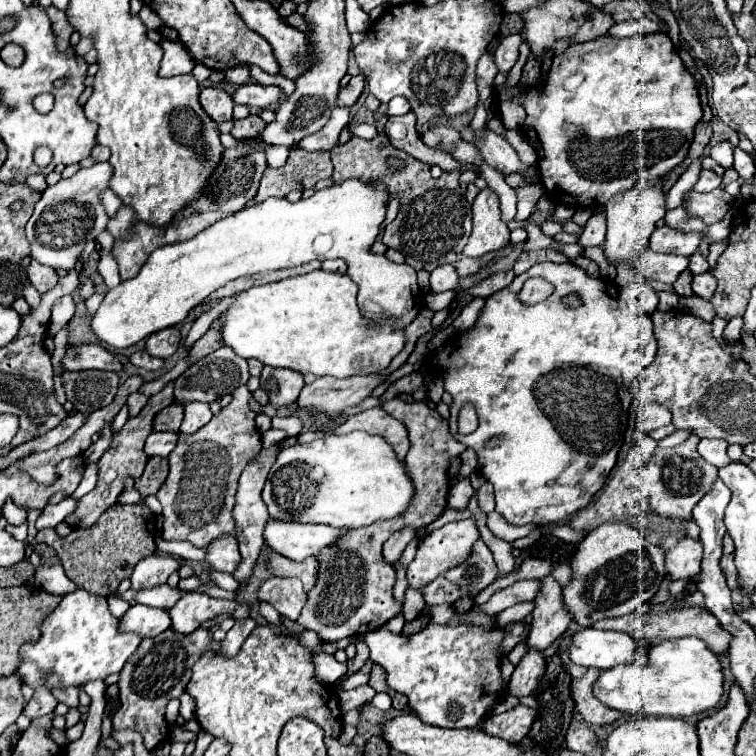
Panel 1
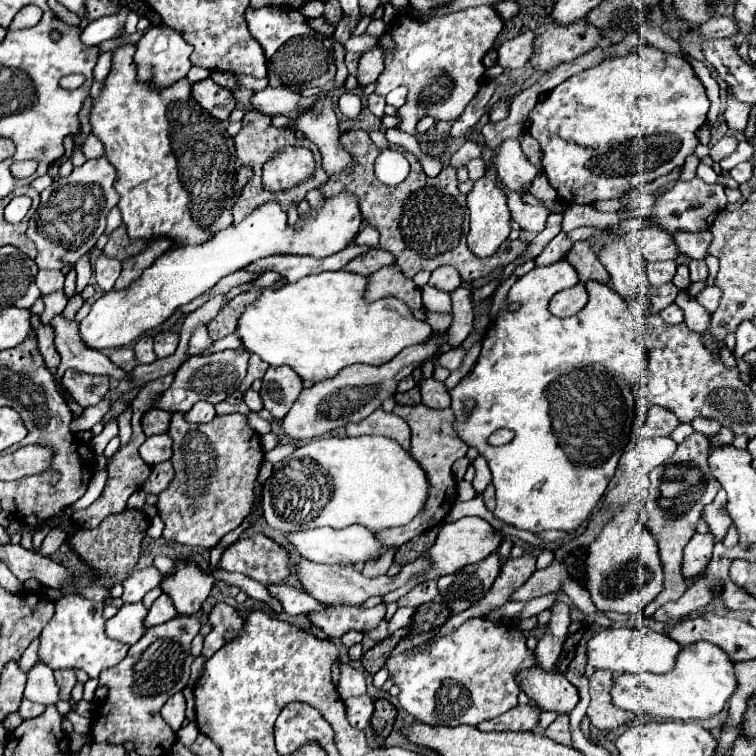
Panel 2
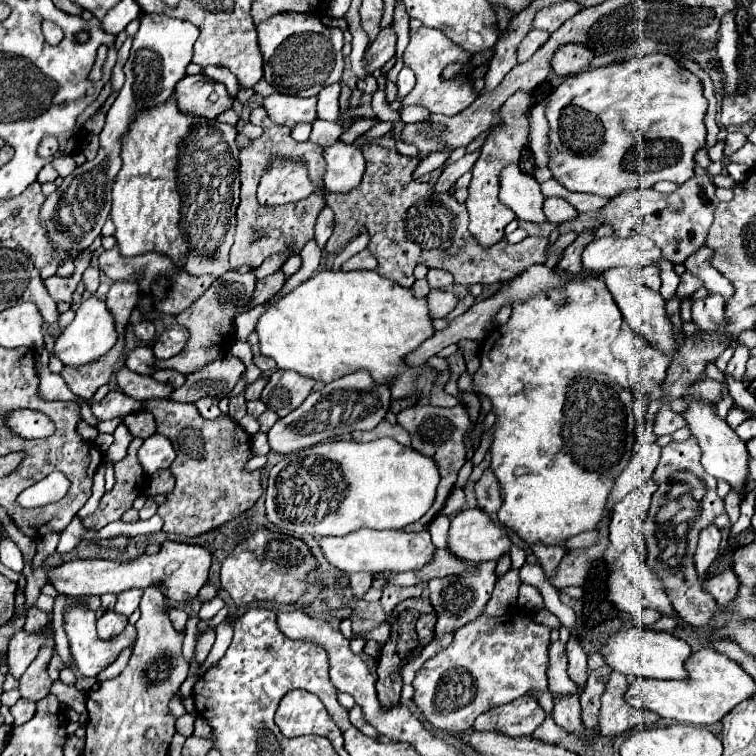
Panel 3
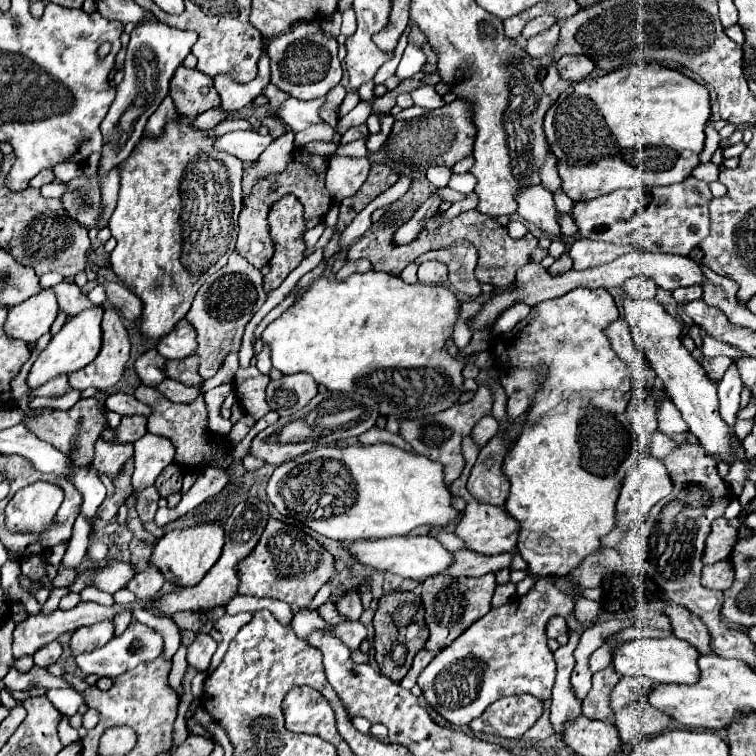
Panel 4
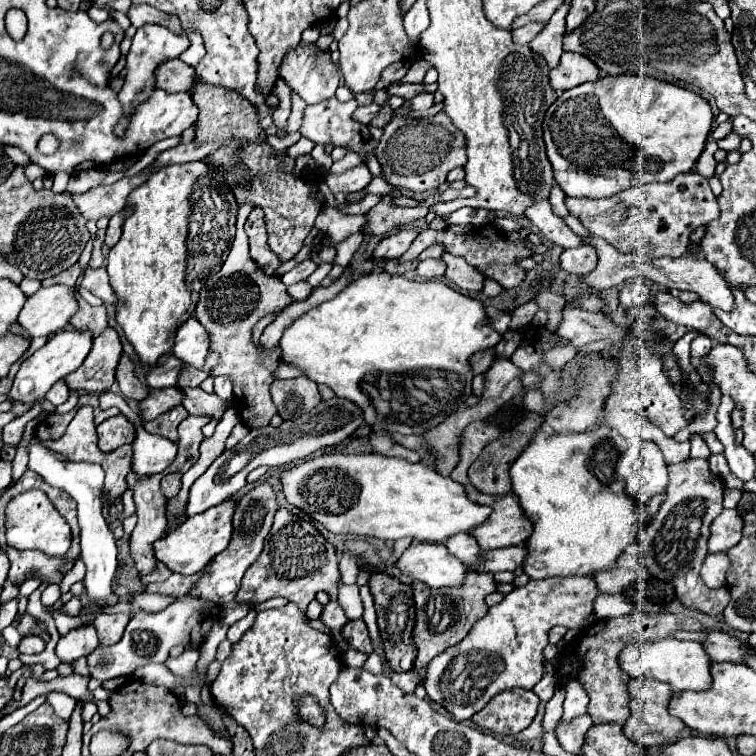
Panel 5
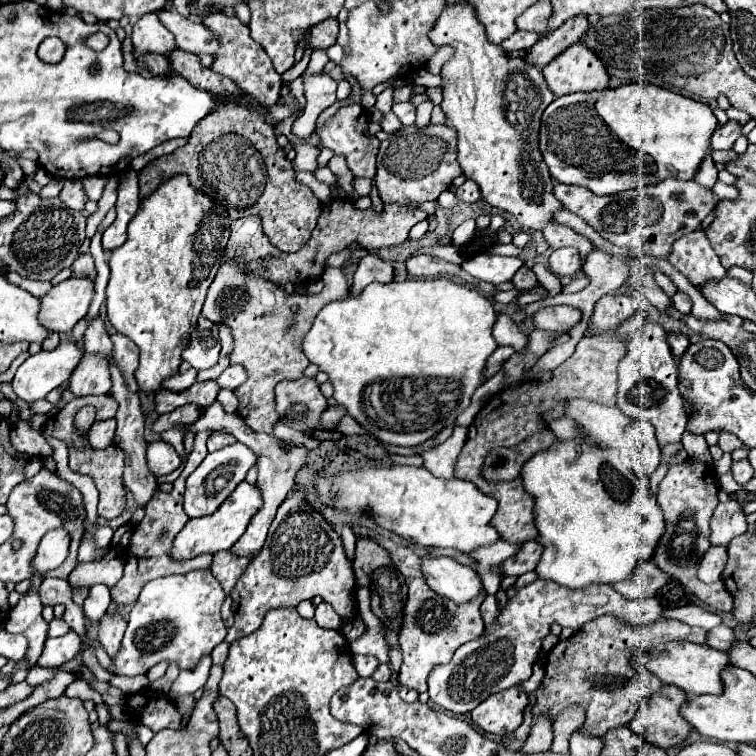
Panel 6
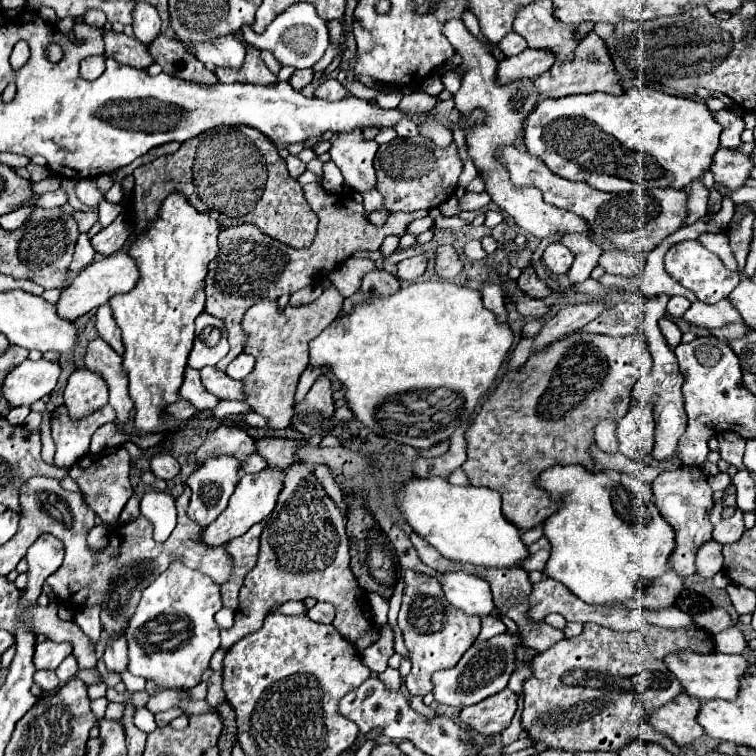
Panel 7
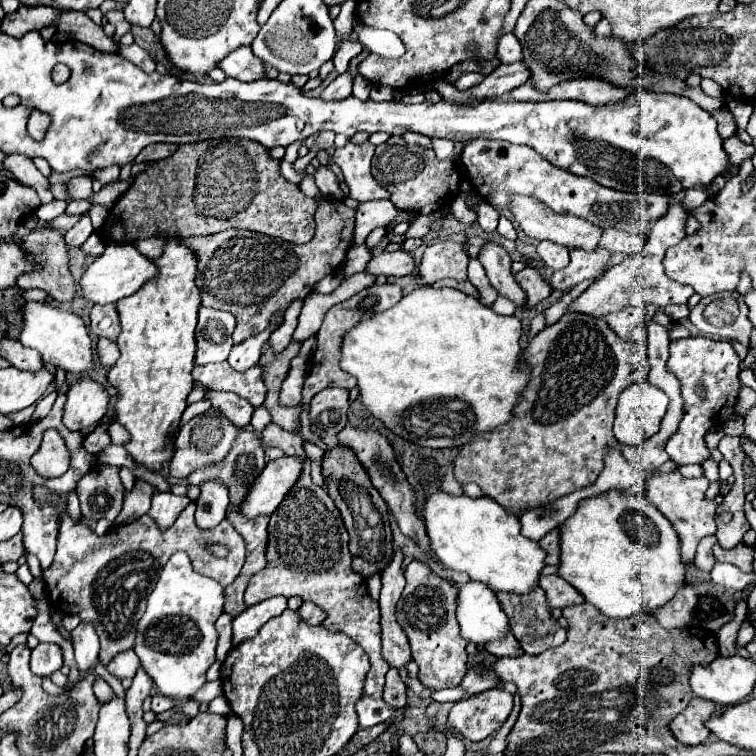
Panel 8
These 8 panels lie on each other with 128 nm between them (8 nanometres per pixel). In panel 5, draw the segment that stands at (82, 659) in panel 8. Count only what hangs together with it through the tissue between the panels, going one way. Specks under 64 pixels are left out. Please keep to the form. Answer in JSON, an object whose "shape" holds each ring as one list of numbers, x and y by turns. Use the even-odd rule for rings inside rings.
{"shape":[[38,436,30,438,28,444,28,468,34,470,48,482,50,486,58,486,60,490,68,492,78,502,78,526,80,526,80,546,82,546,82,562,86,564,86,578,84,586,92,602,104,606,104,604,116,604,114,592,110,588,112,578,116,574,116,540,110,532,106,518,102,514,102,488,104,488,104,470,96,464,84,464,84,462,72,462,62,458,62,454,46,448]]}

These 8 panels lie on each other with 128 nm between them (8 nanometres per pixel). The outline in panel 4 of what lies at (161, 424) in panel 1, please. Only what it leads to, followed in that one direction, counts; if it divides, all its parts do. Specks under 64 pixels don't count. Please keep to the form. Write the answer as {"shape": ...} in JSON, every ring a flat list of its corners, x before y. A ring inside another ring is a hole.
{"shape":[[124,416,116,430,108,428,100,436,102,438,120,438,120,442,136,442,138,438,142,438,148,432,146,422,148,422,146,416]]}

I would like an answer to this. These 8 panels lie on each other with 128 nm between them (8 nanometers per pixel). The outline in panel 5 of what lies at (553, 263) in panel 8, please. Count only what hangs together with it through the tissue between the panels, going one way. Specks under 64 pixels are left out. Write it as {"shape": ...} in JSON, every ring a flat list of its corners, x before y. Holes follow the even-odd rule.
{"shape":[[582,244,578,248,568,248,560,256,562,268,576,276,584,276,584,274,592,272,596,268,596,262,598,262,596,250,590,244]]}

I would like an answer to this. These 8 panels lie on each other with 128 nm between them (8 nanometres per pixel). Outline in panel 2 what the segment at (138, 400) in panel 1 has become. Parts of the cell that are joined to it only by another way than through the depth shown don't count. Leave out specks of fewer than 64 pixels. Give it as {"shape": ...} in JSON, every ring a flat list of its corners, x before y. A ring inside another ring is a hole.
{"shape":[[126,408,118,416,118,428,120,428,120,442,122,442,122,446,128,444,128,440,130,440,130,418,132,418,132,408]]}

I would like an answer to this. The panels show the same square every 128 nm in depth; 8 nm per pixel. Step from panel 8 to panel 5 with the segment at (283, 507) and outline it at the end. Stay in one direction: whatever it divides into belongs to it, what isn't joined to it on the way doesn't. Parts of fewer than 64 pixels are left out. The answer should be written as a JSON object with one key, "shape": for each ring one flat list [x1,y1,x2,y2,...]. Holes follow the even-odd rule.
{"shape":[[278,510,274,516,272,530,270,530,268,538,264,540,264,550,258,556,258,560,244,574,242,586,236,594,236,600,248,600,252,604,252,610,246,618,242,618,230,626,228,640,238,642,242,638,242,634,252,626,252,622,256,618,254,606,258,606,270,598,284,596,290,602,298,604,298,608,306,614,306,608,308,608,310,600,316,598,318,590,328,592,332,596,332,600,336,600,338,580,340,580,340,570,338,570,338,554,336,554,334,546,310,522,290,514,288,510]]}

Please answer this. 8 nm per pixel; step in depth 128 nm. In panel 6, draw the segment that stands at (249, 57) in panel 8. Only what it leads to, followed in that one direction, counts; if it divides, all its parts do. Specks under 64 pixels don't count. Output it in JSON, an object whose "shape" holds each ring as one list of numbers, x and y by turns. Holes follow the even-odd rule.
{"shape":[[160,10,160,22,174,34,178,48,194,54,214,54,216,52,216,38,212,38,210,30,204,30,202,24,194,24,188,18,180,16,178,12]]}

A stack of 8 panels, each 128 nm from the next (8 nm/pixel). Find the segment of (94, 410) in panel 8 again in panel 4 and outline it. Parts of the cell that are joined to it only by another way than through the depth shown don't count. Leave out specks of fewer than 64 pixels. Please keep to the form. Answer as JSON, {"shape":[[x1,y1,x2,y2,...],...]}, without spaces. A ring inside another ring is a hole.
{"shape":[[114,306,106,308,102,330,104,330,104,346,98,358,88,368,68,374,68,384,78,392,90,386,98,390,108,390,122,378,124,364,128,362,130,356,130,338]]}

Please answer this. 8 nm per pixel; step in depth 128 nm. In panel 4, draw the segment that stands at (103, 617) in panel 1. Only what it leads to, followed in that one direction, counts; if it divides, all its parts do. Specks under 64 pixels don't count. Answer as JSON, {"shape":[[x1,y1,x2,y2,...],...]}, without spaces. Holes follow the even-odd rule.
{"shape":[[134,620,134,622,128,624,128,628,120,636,114,636,108,644,104,644,104,648,96,648,92,652,78,654,78,668,86,676,88,674,96,674,96,676,108,676,108,678,112,678,112,676,124,674,126,670,136,668,140,662,154,660,160,652,162,652,162,636,160,636,160,632]]}

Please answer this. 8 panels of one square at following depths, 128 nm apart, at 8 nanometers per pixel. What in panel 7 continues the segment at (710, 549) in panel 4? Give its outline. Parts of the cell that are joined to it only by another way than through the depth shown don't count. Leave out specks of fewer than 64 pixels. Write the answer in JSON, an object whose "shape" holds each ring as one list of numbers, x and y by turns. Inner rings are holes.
{"shape":[[724,496,714,504,710,510,710,522,714,526,712,538,720,544,736,542,746,530,742,522,742,510,736,506,736,496]]}

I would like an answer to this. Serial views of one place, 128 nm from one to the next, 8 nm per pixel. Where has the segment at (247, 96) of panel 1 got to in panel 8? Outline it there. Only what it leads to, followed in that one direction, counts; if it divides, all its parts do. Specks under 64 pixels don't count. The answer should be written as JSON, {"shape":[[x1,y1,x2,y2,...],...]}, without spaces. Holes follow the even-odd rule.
{"shape":[[346,142,344,148,336,148,332,160,340,166,344,180,350,188,350,198,356,198,358,202,368,200,380,200,388,198,388,190,384,190,370,172,370,162,374,156,376,146,372,142,364,144,352,144]]}

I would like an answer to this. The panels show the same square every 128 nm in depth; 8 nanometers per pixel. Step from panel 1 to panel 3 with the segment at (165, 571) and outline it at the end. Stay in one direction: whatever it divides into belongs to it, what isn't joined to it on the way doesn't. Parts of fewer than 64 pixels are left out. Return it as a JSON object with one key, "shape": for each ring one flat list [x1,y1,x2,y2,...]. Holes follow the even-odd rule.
{"shape":[[132,588,132,590,124,590,124,592,120,592,114,610,116,610,118,614,126,614,126,616,130,616,130,614,138,608,142,594,144,594,142,588]]}

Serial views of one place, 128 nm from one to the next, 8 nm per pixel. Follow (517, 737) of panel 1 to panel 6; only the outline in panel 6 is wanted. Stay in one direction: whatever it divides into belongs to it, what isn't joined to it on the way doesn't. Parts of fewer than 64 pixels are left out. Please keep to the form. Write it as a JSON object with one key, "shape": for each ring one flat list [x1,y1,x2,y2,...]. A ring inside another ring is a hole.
{"shape":[[520,686,506,688,488,696,478,708,474,708,470,720,484,732,512,734,522,724,528,702,530,696]]}

